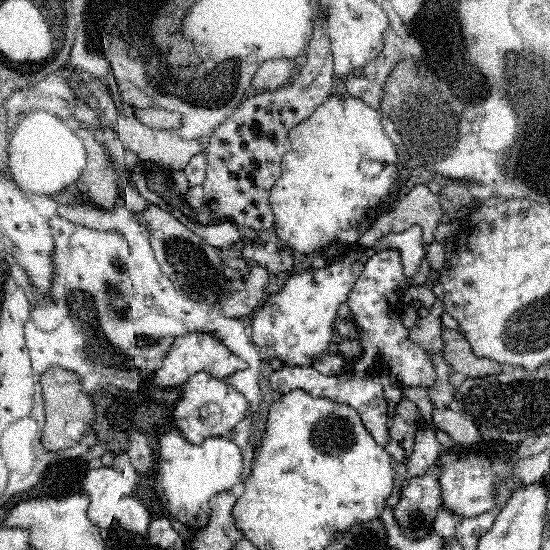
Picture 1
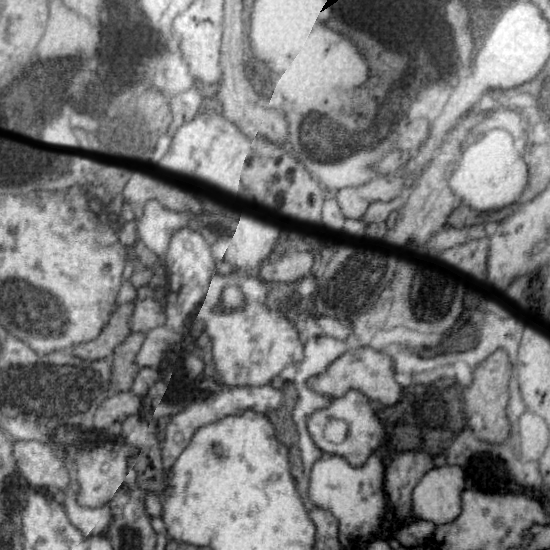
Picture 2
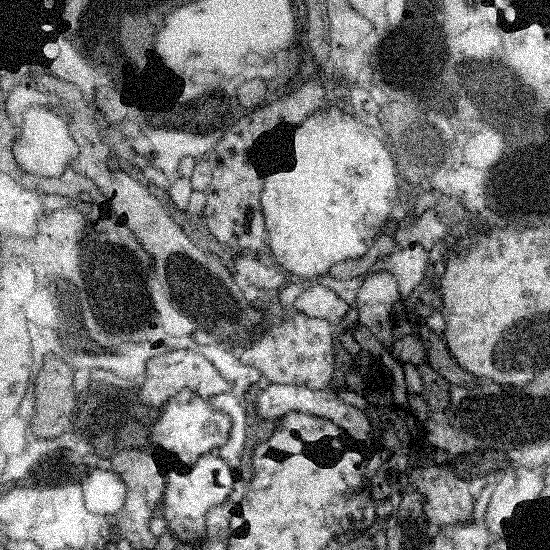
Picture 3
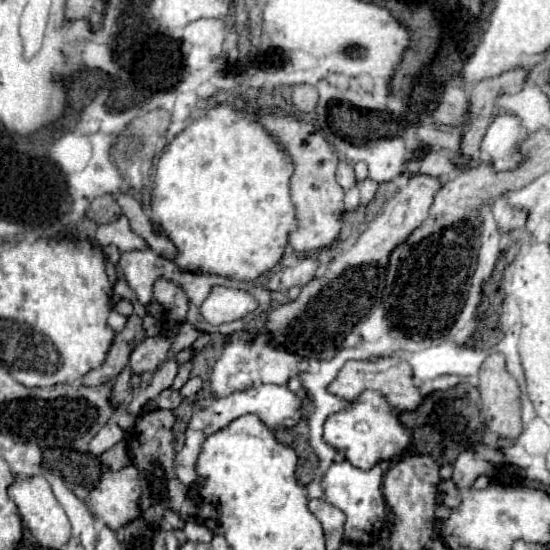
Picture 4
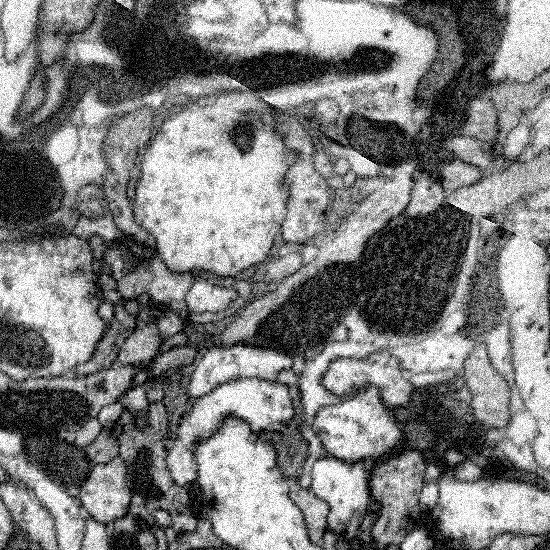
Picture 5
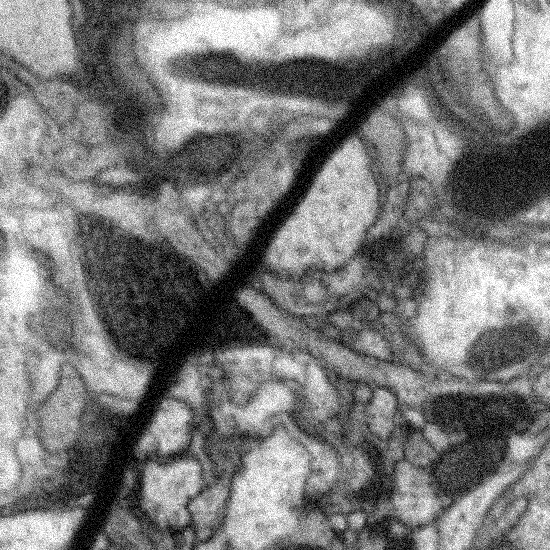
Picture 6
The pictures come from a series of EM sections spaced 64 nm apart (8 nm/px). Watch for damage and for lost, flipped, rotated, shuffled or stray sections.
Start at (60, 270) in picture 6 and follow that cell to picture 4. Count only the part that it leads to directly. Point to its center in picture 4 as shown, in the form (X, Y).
(507, 219)

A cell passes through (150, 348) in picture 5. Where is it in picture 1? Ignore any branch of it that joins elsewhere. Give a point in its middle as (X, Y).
(428, 334)

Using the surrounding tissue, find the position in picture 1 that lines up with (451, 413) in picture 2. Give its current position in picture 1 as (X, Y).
(96, 422)

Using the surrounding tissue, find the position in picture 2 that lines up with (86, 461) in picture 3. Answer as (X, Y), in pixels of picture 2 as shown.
(459, 466)

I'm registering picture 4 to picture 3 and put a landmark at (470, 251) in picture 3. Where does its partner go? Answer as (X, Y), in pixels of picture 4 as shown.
(79, 251)

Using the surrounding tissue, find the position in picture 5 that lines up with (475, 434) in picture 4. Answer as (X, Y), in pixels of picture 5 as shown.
(459, 425)

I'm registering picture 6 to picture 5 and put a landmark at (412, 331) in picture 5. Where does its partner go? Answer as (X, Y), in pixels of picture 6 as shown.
(144, 357)

